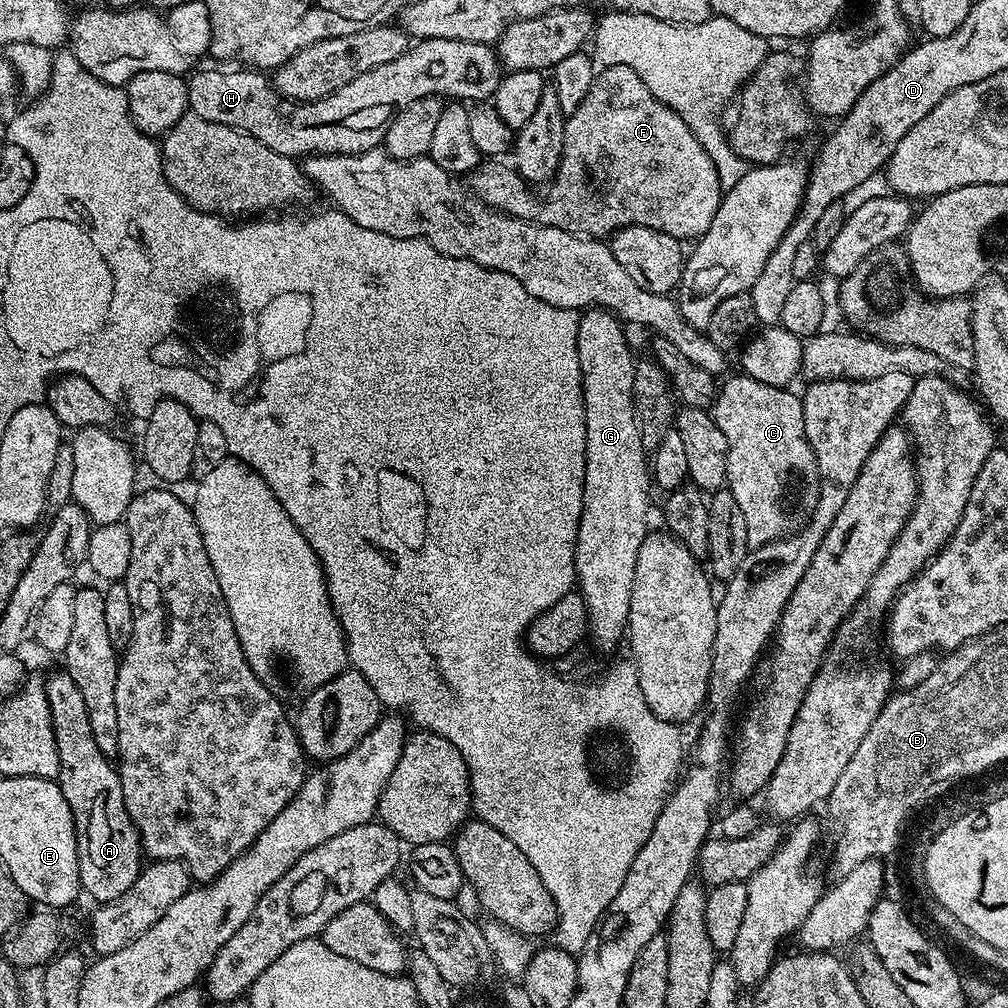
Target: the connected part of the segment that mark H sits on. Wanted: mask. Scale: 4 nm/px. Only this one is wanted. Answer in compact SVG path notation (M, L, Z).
M446 38L422 40L413 43L394 62L354 78L326 98L300 103L281 98L269 77L267 80L267 75L256 70L200 71L193 71L187 81L191 112L250 134L278 154L304 158L309 154L353 156L355 152L368 152L383 141L392 117L400 109L427 96L455 97L452 95L462 91L467 80L476 80L480 102L491 101L498 90L502 65L486 44Z

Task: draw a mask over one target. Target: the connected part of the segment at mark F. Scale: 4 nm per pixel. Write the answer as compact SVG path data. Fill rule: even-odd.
M610 64L601 67L596 73L596 77L592 79L590 90L586 94L586 98L582 98L582 102L564 121L564 156L560 160L560 165L556 171L556 175L552 177L547 185L548 193L539 200L535 196L533 189L523 180L515 167L508 168L504 162L484 162L467 173L467 187L470 189L471 195L475 196L481 204L487 204L489 208L495 208L497 212L504 212L507 216L517 216L519 220L530 220L542 224L549 224L552 228L558 230L566 230L572 232L576 236L590 236L593 238L608 238L620 231L621 228L629 228L631 224L634 226L646 226L647 228L655 228L666 234L670 234L675 240L681 242L691 241L698 238L710 226L710 222L714 222L714 214L720 205L722 195L722 185L720 175L714 166L714 162L710 158L710 154L706 154L706 150L698 142L698 138L694 138L694 134L686 122L682 122L682 118L672 108L668 108L658 98L654 98L654 94L650 94L650 90L646 86L646 82L642 82L642 78L638 78L638 74L634 74L634 70L630 66L622 66L621 64Z

